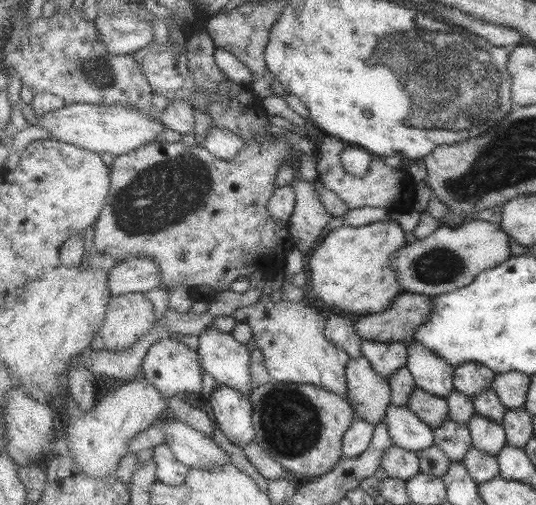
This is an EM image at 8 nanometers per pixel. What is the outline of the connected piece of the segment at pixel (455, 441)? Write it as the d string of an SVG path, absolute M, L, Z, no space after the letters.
M450 418L435 429L435 445L439 446L454 463L464 463L464 457L473 447L470 429Z

